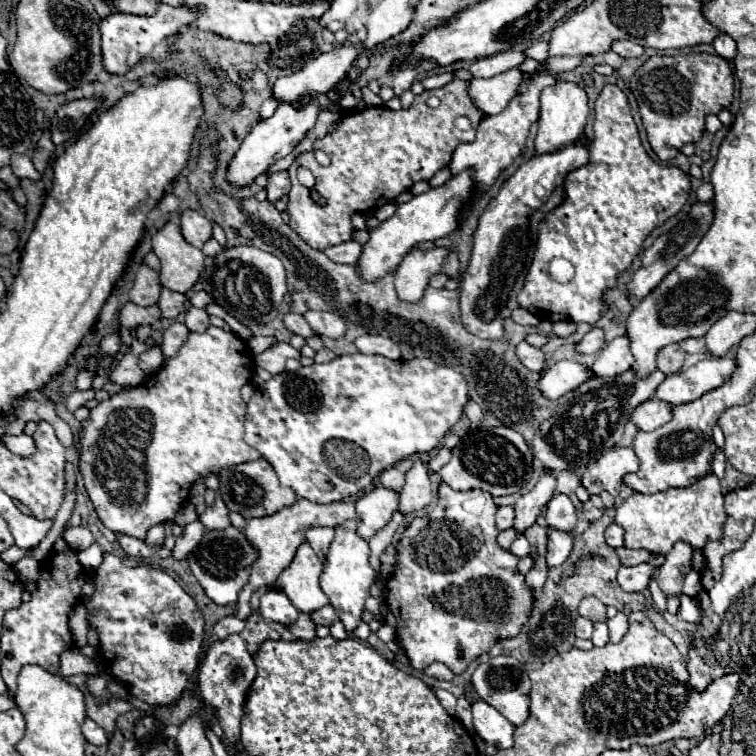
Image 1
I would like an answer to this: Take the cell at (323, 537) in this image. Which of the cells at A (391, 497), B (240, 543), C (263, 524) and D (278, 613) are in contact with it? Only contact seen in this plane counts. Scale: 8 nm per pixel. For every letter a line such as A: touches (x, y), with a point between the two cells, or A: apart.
A: apart
B: apart
C: touches (317, 526)
D: apart

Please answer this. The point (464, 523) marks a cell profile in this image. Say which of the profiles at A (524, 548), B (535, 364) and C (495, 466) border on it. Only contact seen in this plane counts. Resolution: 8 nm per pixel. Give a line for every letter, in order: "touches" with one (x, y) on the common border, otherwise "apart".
A: touches (514, 554)
B: apart
C: touches (468, 489)

